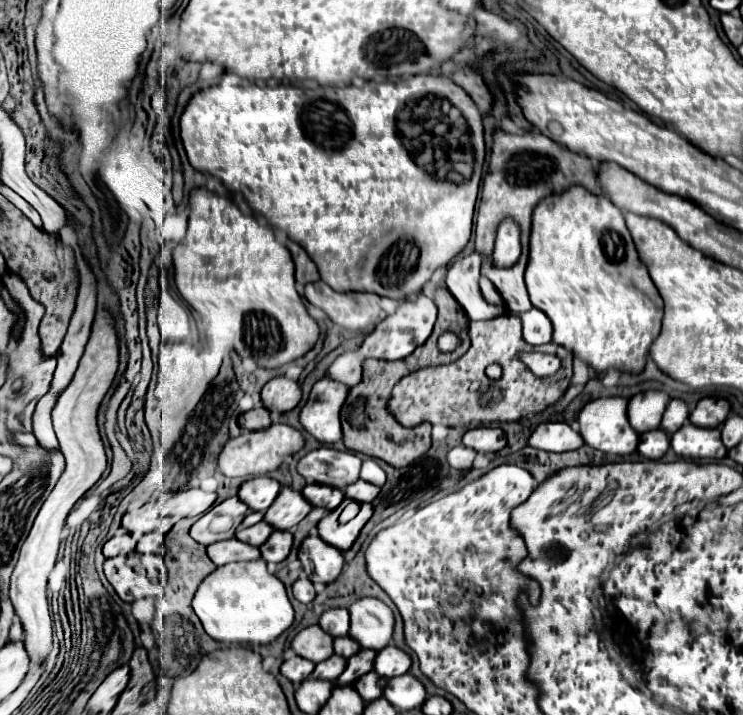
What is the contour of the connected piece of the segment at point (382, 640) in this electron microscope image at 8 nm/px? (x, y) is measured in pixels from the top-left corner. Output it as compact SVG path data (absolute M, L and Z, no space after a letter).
M365 597L351 605L349 637L359 643L361 649L381 651L389 645L393 633L393 613L379 599Z

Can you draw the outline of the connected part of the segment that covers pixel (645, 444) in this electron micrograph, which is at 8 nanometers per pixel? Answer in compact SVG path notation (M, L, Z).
M655 429L655 431L647 431L647 435L639 437L639 447L637 451L651 461L659 461L665 451L669 449L669 437L665 435L663 429Z

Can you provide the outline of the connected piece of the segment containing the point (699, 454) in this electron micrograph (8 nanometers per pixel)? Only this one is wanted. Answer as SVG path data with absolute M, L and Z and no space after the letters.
M689 421L671 437L671 449L683 459L723 459L727 455L719 429L699 429Z

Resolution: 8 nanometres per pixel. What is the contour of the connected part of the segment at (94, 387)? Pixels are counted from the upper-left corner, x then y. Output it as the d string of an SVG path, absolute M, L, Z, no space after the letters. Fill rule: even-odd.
M97 311L91 339L85 347L85 355L79 363L79 369L75 371L73 381L69 387L61 393L57 399L57 405L53 409L53 427L61 445L61 453L65 455L67 467L65 473L61 475L59 483L43 503L29 537L25 539L21 547L19 561L15 565L15 571L11 575L11 589L9 597L15 607L15 617L23 625L23 645L27 647L27 655L31 663L43 663L47 655L51 653L53 647L53 631L51 631L51 615L49 615L49 605L47 605L47 595L45 595L45 585L47 577L55 565L57 559L57 549L61 543L61 529L65 523L67 513L71 507L99 481L107 467L107 457L105 449L97 431L97 409L109 391L109 385L115 377L117 371L117 337L113 329L113 321L109 319L107 313ZM95 349L95 351L93 351ZM95 357L95 359L93 359Z

